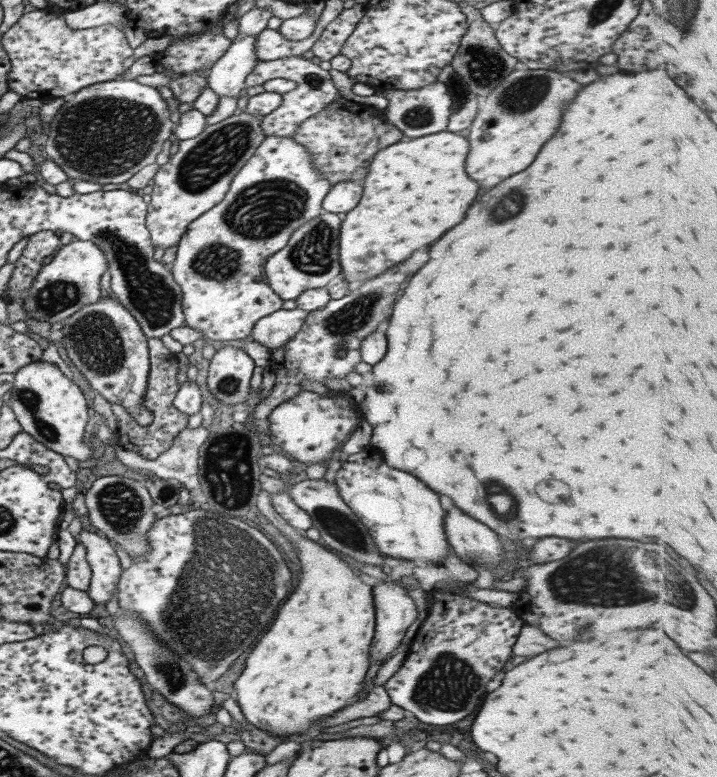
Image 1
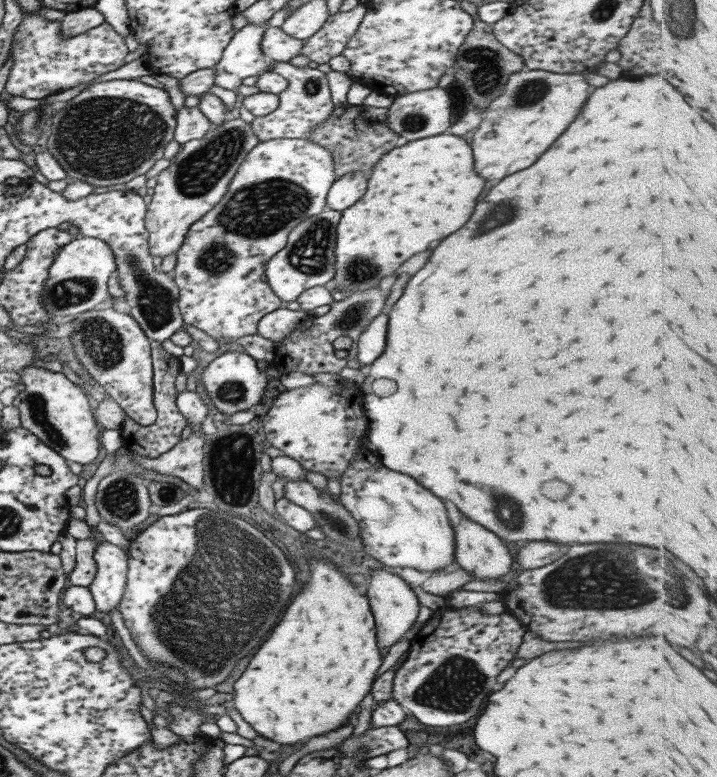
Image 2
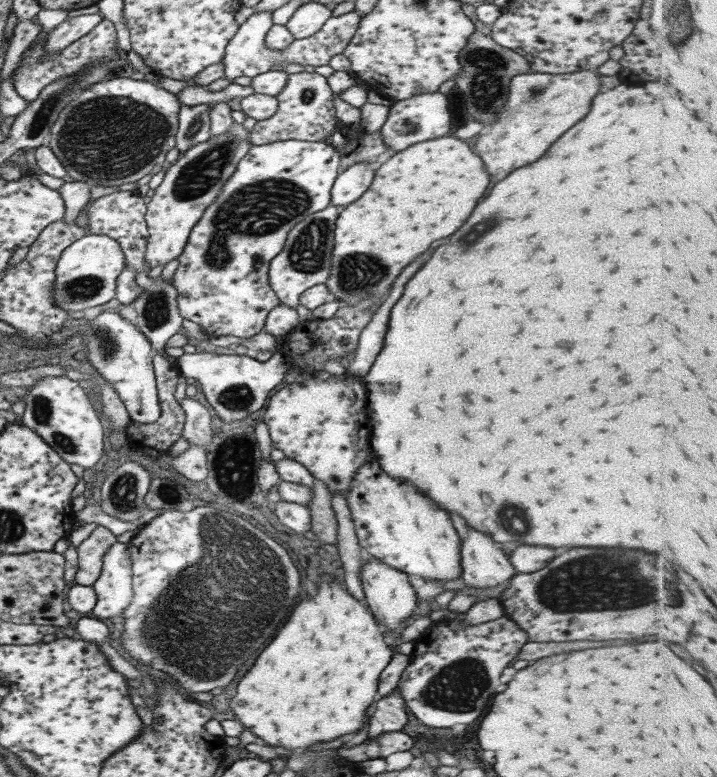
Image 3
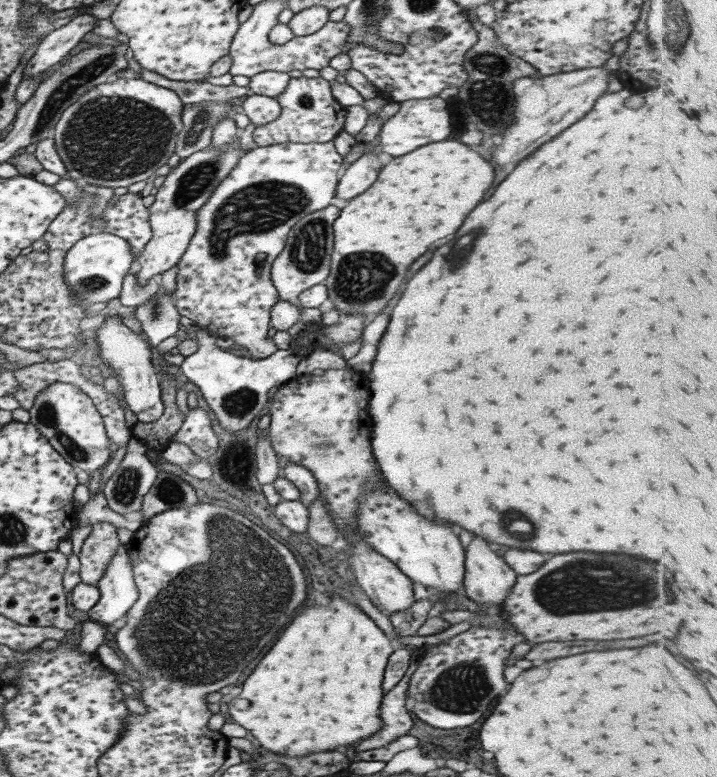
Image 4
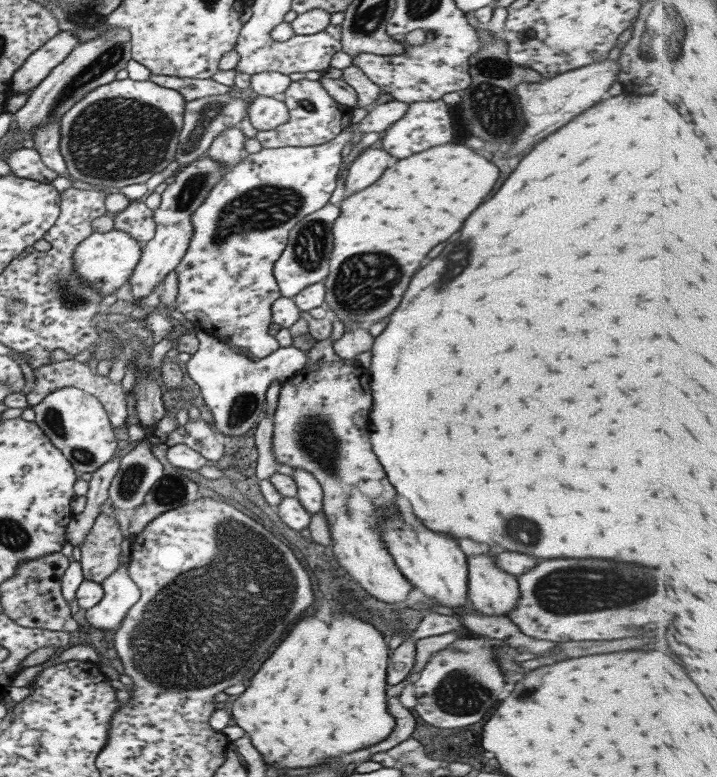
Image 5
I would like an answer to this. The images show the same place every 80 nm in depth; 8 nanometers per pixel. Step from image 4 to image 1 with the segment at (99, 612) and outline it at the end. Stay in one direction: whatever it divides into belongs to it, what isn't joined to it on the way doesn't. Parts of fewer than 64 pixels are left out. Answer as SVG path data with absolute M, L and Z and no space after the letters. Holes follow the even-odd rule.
M82 529L78 532L78 542L85 547L85 560L91 571L86 593L93 604L105 606L116 591L123 572L119 568L113 544L97 532Z

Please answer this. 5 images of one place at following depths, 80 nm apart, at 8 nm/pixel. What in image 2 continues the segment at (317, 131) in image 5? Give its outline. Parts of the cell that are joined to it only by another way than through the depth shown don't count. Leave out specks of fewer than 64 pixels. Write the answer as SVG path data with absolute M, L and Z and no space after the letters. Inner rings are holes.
M270 62L267 70L286 78L288 85L279 94L279 103L275 111L261 119L255 118L250 126L253 136L257 136L259 142L272 139L306 139L311 136L313 128L319 124L325 124L325 120L331 116L334 106L329 96L329 86L325 73L317 67L295 67L287 62Z

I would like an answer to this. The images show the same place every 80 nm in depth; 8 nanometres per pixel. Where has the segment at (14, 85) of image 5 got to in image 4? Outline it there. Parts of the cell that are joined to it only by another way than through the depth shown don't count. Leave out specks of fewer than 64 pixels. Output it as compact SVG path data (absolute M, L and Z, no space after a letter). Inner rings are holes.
M81 12L69 22L48 32L37 45L32 57L23 67L21 81L28 81L59 62L87 34L97 19L89 13Z

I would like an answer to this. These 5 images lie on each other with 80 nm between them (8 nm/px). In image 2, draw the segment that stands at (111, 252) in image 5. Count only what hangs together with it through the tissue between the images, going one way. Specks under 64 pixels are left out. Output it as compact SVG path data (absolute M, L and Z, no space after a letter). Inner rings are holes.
M85 236L69 241L61 248L48 268L44 290L40 294L41 308L46 310L53 322L56 322L63 316L76 316L103 302L110 296L106 280L115 270L114 259L109 246L98 238Z

